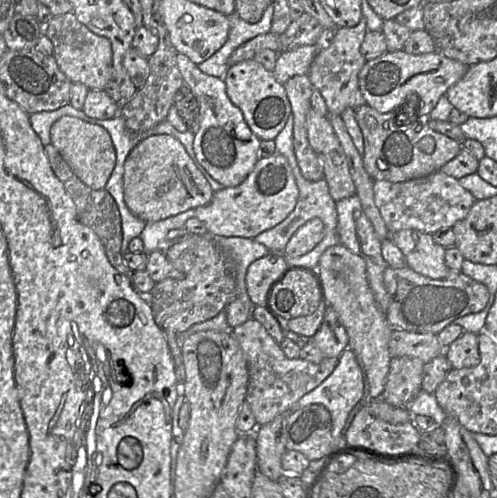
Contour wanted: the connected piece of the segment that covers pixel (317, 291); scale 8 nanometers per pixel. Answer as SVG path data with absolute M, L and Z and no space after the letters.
M294 270L285 279L272 286L267 307L286 320L312 314L322 300L322 292L313 276L303 270Z

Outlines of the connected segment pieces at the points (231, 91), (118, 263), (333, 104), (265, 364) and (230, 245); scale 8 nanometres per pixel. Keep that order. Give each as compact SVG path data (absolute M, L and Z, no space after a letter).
M249 59L230 66L223 80L229 99L241 110L251 131L261 141L274 140L291 115L291 105L284 86L276 80L274 73Z
M53 145L44 146L50 166L56 177L63 183L66 192L75 203L78 220L89 227L104 245L105 253L111 265L121 274L132 277L134 271L127 265L122 250L122 223L118 206L105 189L94 190L85 185L71 170L59 151Z
M363 16L354 27L336 28L331 45L327 49L318 50L310 65L307 75L325 100L329 115L340 116L347 108L355 110L365 104L359 89L358 76L366 63L360 53L360 47L367 31Z
M252 317L234 327L232 334L247 361L249 378L245 402L249 404L258 426L265 425L277 416L289 412L302 396L320 385L338 363L338 358L324 358L317 364L300 358L288 358L265 327Z
M212 236L212 238L236 264L236 296L249 307L249 310L252 310L254 305L246 289L247 269L252 262L270 254L271 251L252 238L223 236Z

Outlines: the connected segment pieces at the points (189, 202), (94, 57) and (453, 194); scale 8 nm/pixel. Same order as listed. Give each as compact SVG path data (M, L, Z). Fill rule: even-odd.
M171 135L144 138L136 144L125 160L124 201L129 210L146 223L205 206L211 201L214 192L184 145Z
M73 12L55 16L43 27L45 34L53 44L53 57L60 70L73 83L81 83L93 90L104 90L108 82L113 80L112 47L110 41L103 36L99 36L90 31L85 25L80 23Z
M440 171L425 178L392 183L378 180L373 186L374 202L390 233L414 229L434 234L442 228L453 228L462 220L476 202L474 196L464 189L457 179Z

